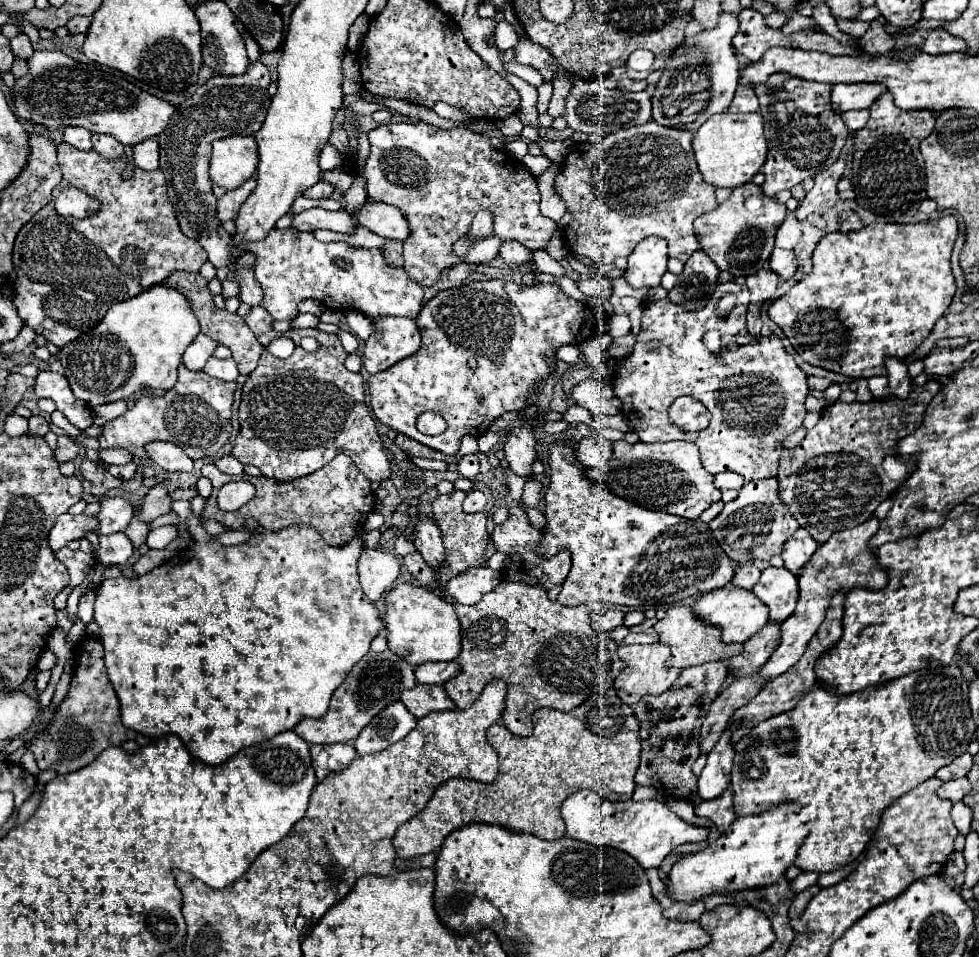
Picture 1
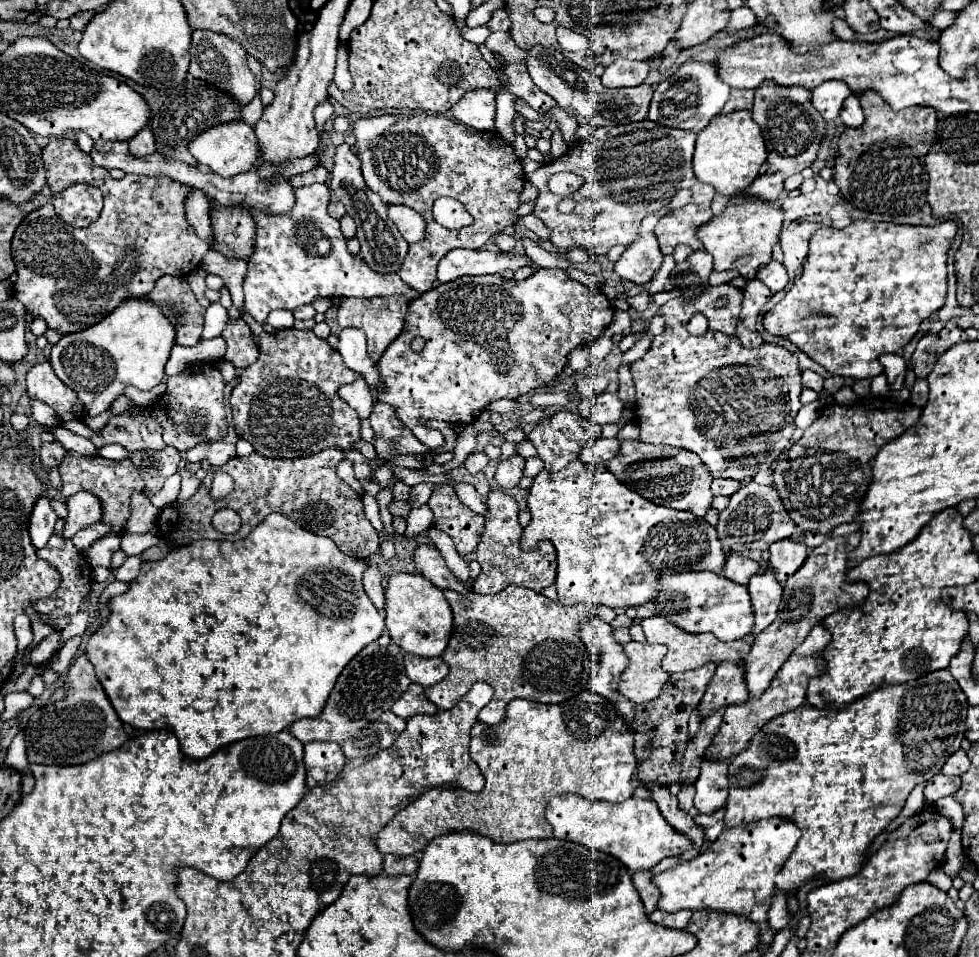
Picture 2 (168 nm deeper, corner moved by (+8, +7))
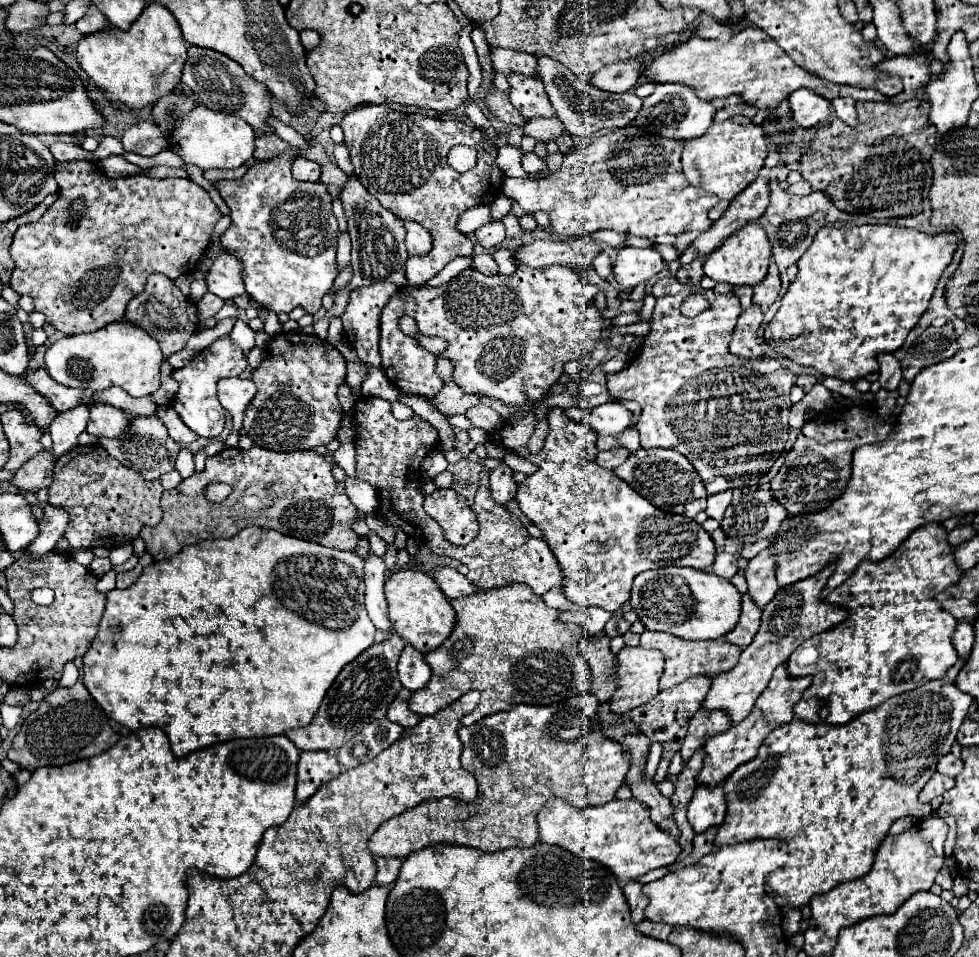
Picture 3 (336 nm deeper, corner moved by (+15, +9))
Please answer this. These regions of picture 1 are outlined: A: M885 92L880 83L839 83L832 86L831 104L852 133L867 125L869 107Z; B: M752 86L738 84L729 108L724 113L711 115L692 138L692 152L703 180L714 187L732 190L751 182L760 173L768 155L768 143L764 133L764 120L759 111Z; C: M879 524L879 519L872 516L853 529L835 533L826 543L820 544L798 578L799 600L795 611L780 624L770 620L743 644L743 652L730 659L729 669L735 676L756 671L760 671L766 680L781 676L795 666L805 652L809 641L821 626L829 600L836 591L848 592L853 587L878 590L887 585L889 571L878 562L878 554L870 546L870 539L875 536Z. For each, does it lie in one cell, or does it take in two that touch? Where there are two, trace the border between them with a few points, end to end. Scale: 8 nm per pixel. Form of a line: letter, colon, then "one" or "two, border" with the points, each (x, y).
A: two, border (868, 110), (866, 108), (858, 108), (844, 110), (840, 113)
B: two, border (728, 110), (733, 112), (757, 112)
C: two, border (780, 624), (780, 640), (773, 652), (760, 666), (760, 670)

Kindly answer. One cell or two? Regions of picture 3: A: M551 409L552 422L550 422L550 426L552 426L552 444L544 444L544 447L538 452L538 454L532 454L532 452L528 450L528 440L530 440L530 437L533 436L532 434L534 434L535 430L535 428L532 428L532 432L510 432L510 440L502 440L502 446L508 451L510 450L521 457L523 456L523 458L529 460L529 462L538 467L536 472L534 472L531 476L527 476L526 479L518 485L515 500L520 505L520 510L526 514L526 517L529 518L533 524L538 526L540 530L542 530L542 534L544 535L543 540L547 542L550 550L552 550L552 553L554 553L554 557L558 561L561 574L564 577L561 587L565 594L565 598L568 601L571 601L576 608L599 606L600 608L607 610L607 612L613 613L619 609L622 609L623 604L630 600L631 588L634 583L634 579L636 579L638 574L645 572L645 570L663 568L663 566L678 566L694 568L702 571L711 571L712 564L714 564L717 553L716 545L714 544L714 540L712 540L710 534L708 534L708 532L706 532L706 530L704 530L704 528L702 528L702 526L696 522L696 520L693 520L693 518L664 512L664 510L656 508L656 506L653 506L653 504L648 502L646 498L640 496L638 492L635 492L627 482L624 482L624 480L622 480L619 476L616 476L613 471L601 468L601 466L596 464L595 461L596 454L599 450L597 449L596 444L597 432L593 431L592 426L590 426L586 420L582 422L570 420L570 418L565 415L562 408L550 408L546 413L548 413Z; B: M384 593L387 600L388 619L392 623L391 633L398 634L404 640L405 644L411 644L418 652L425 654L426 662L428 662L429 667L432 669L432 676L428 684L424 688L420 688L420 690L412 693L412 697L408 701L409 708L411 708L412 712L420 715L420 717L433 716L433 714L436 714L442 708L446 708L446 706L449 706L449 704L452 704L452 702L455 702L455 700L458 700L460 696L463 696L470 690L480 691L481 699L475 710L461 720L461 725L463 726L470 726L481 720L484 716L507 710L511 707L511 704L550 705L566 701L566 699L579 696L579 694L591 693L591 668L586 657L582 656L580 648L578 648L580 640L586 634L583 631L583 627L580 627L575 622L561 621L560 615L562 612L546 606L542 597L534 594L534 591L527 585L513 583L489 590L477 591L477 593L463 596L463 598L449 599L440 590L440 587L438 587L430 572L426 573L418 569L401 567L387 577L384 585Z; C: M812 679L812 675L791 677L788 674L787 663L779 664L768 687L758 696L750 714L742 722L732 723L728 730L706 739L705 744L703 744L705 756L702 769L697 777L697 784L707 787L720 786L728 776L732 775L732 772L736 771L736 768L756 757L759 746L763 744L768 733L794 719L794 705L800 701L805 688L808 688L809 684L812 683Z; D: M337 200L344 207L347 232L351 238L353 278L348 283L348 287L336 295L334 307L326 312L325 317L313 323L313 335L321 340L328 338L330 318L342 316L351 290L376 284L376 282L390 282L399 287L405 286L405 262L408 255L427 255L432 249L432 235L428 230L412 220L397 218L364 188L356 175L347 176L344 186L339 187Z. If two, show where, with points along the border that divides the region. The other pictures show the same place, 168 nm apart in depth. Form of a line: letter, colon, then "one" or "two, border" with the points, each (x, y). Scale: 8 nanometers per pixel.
A: one
B: two, border (450, 599), (449, 604), (455, 614), (453, 628), (441, 644), (425, 654)
C: one
D: two, border (401, 219), (401, 224), (405, 230), (404, 245), (409, 254)

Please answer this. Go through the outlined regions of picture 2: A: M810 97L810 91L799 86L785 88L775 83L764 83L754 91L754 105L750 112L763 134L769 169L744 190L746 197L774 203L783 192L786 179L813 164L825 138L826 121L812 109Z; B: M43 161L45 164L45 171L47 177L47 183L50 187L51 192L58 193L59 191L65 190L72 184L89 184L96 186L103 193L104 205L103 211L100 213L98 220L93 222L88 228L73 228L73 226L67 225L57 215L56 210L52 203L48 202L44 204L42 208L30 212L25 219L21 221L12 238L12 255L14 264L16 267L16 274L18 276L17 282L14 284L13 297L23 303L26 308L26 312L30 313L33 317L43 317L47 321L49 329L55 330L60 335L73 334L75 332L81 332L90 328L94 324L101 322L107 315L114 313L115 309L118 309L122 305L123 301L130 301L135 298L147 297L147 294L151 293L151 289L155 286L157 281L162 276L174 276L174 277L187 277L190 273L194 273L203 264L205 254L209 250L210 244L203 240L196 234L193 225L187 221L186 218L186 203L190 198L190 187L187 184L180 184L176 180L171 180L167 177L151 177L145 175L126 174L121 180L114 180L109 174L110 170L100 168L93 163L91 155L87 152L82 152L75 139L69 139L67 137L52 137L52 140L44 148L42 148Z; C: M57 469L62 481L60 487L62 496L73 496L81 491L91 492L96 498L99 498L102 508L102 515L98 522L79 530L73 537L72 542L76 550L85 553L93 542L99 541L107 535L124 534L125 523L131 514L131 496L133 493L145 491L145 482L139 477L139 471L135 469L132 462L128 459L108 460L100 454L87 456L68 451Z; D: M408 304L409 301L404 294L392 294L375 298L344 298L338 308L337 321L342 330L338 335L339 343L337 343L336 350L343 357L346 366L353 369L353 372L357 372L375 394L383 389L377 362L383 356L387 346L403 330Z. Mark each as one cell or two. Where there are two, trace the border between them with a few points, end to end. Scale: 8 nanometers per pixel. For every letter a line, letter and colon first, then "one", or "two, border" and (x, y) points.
A: one
B: one
C: one
D: two, border (342, 329), (345, 327), (359, 328), (364, 334), (366, 353), (376, 362)

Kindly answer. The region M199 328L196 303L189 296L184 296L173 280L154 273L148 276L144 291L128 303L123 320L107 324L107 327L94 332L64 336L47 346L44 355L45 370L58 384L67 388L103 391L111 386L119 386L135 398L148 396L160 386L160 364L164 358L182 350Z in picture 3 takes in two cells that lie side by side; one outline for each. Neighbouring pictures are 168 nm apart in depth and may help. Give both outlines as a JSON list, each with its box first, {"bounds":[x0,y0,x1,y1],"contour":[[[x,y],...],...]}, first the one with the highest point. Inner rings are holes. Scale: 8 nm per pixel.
[{"bounds":[123,273,200,358],"contour":[[[160,273],[148,276],[144,291],[128,303],[123,320],[144,328],[157,340],[166,358],[182,350],[200,328],[196,303],[189,296],[184,296],[173,280]]]},{"bounds":[45,320,164,397],"contour":[[[118,320],[94,332],[64,336],[46,347],[45,370],[58,384],[67,388],[103,391],[119,386],[130,396],[144,397],[158,390],[160,369],[164,360],[157,340],[144,328]]]}]

